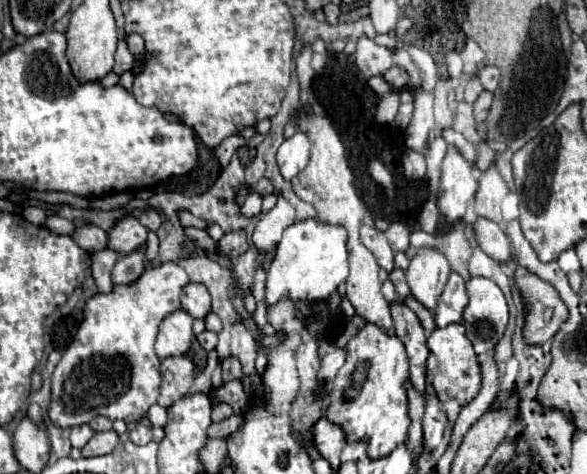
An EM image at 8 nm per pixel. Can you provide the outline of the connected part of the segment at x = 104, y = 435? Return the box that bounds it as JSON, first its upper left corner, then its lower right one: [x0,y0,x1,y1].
[82,430,120,458]

